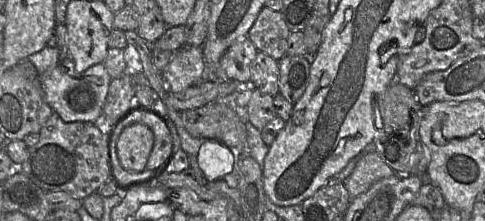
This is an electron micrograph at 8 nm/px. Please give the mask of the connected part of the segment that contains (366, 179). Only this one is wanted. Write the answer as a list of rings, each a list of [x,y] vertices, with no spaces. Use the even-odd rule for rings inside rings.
[[[374,151],[362,156],[344,184],[353,199],[366,192],[375,182],[395,174],[396,172]]]

